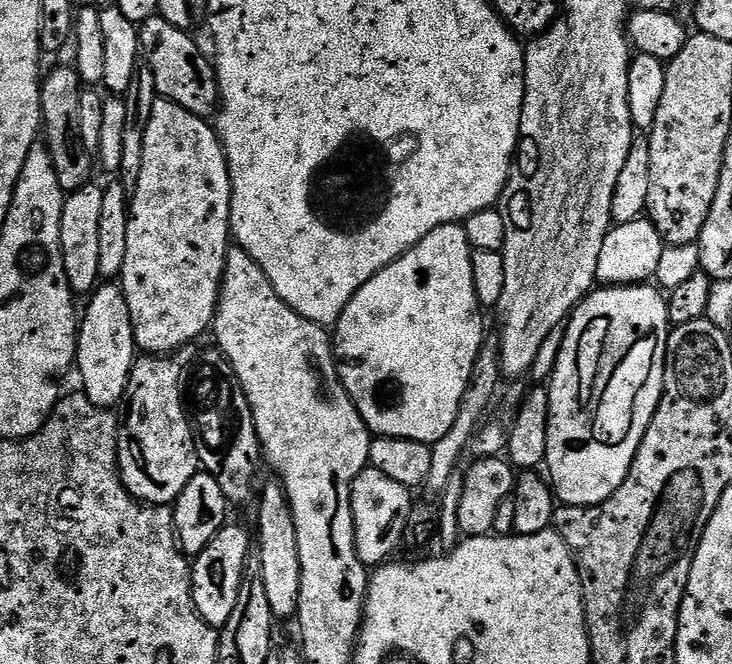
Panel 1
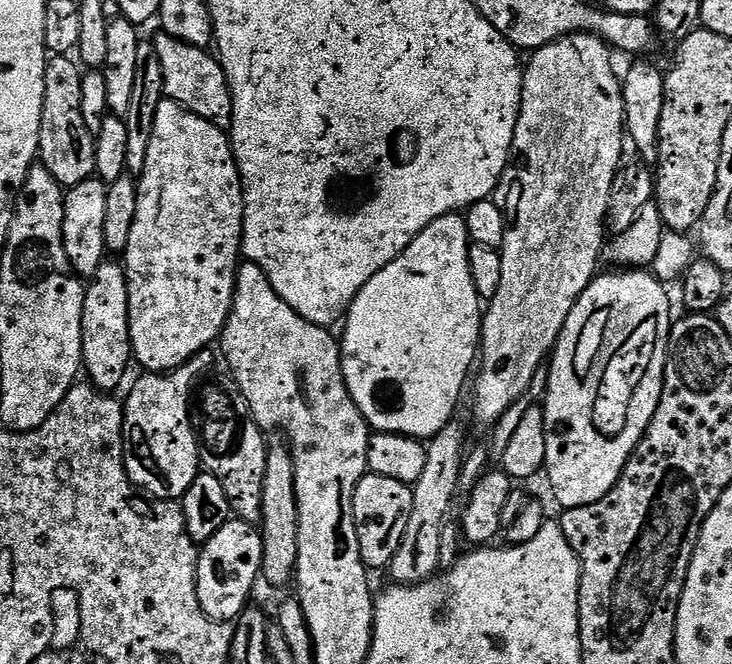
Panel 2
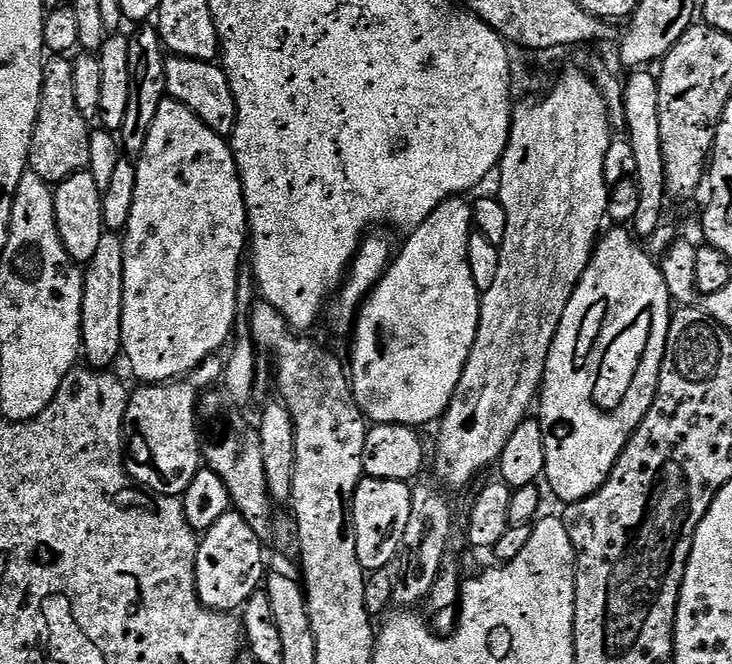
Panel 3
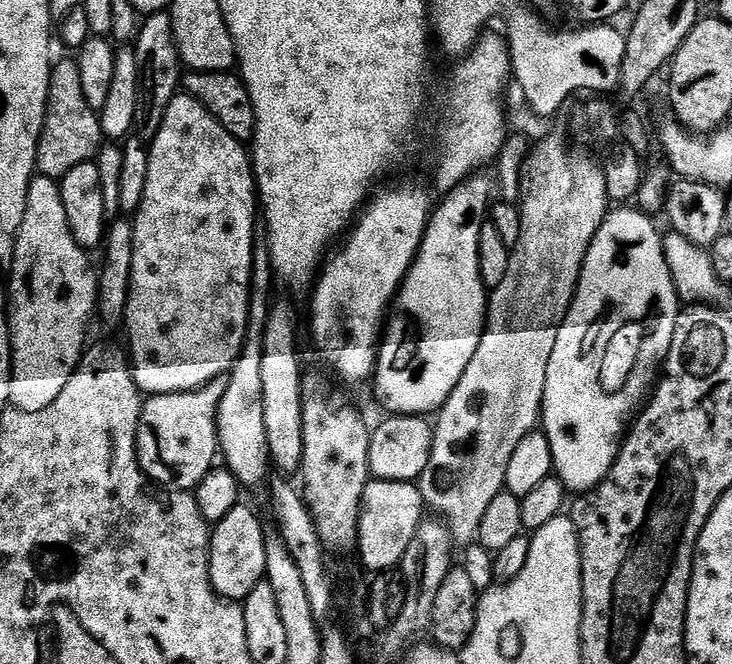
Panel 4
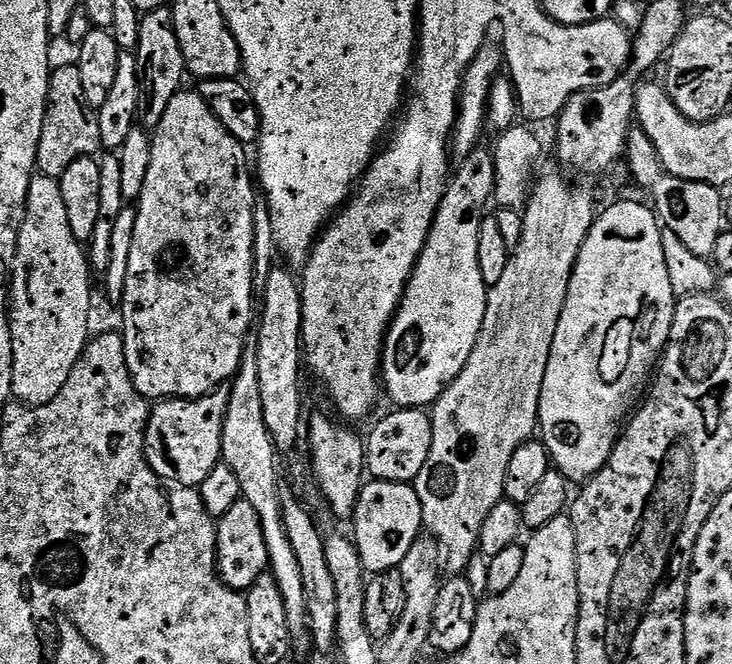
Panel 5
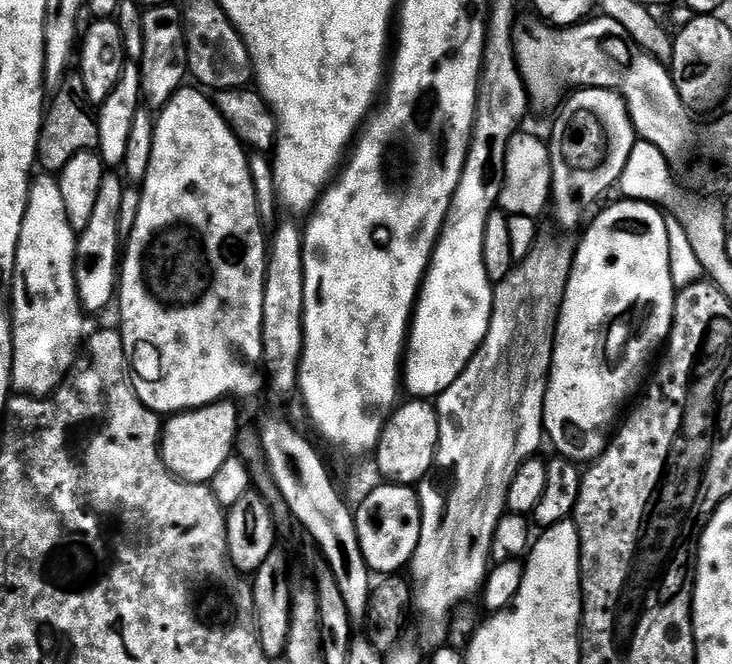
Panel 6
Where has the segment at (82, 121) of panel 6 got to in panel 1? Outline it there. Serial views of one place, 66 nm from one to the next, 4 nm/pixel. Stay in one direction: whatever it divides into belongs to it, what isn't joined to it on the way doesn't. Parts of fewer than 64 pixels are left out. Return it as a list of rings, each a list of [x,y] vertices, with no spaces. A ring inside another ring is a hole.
[[[56,66],[52,73],[43,77],[40,85],[40,115],[42,117],[42,140],[54,162],[54,174],[58,174],[58,186],[67,194],[76,192],[93,179],[93,153],[83,145],[79,133],[79,98],[82,91],[80,75],[75,67]]]

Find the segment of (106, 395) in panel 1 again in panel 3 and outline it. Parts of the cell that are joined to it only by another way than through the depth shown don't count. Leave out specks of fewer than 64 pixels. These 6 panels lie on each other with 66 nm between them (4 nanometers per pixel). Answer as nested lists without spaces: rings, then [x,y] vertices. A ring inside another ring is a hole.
[[[105,231],[102,243],[84,273],[82,302],[82,356],[91,367],[108,370],[122,356],[122,298],[124,297],[124,237]]]

